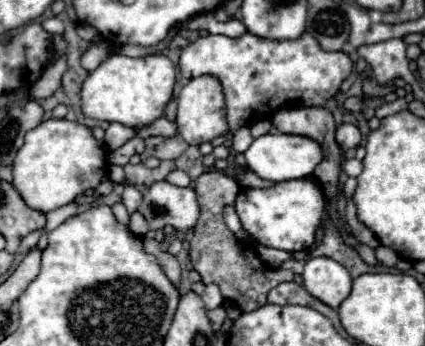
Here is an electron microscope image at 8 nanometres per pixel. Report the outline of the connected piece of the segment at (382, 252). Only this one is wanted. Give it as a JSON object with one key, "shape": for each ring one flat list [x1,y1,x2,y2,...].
{"shape":[[382,245,376,249,376,259,384,267,394,267,398,263,398,255,390,247,382,247]]}

